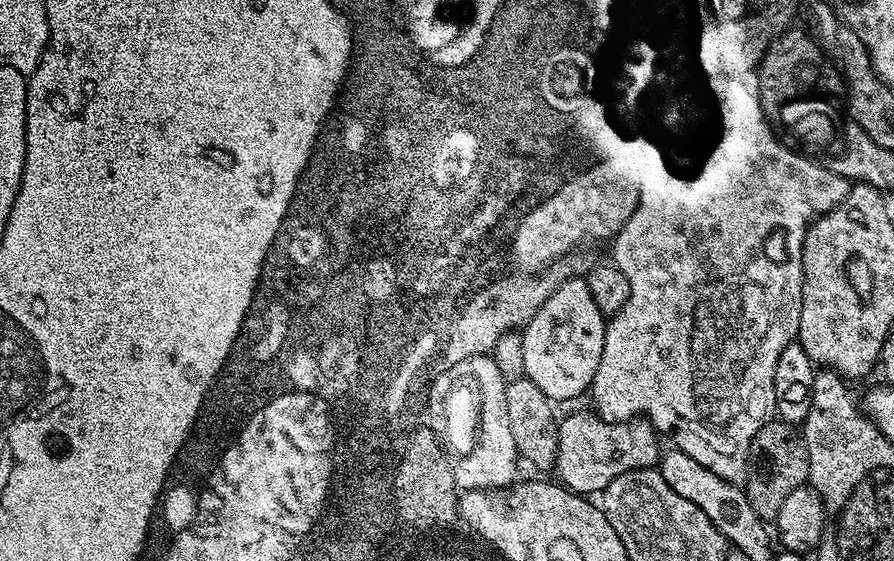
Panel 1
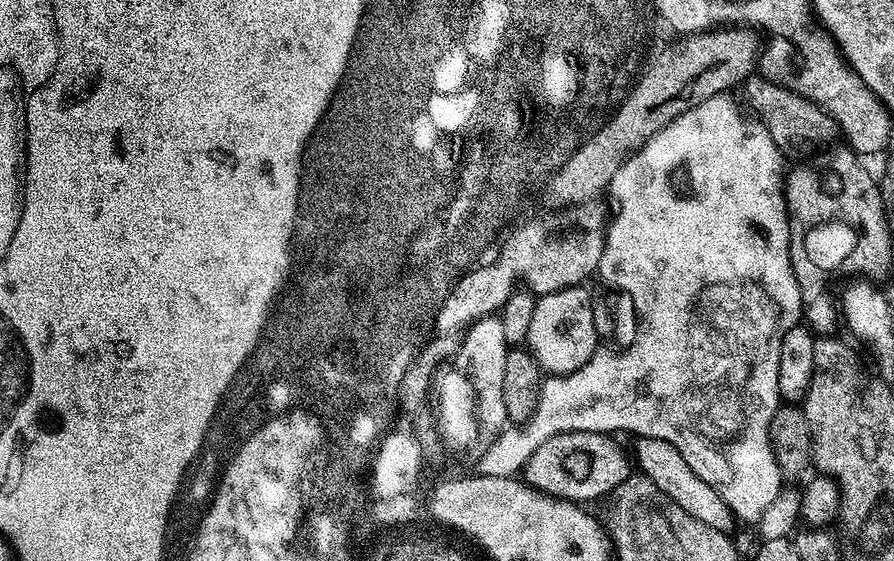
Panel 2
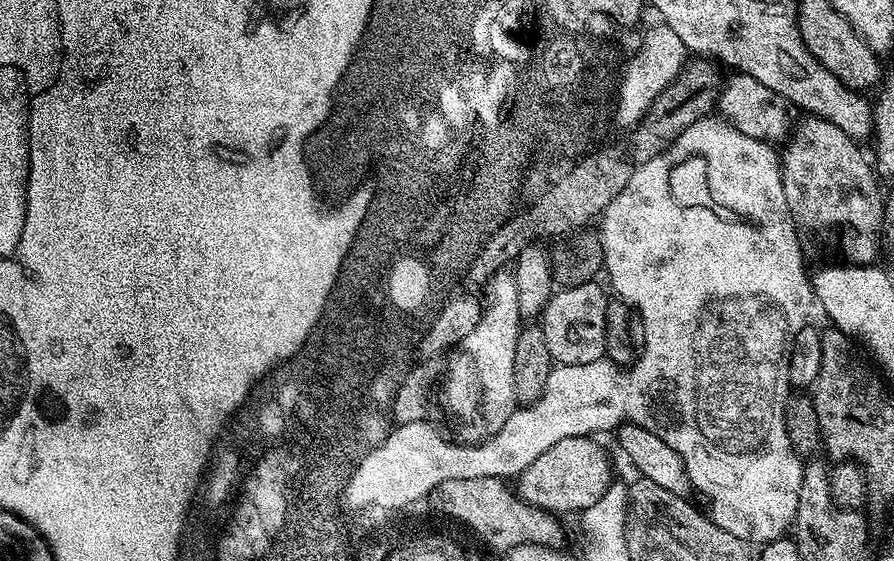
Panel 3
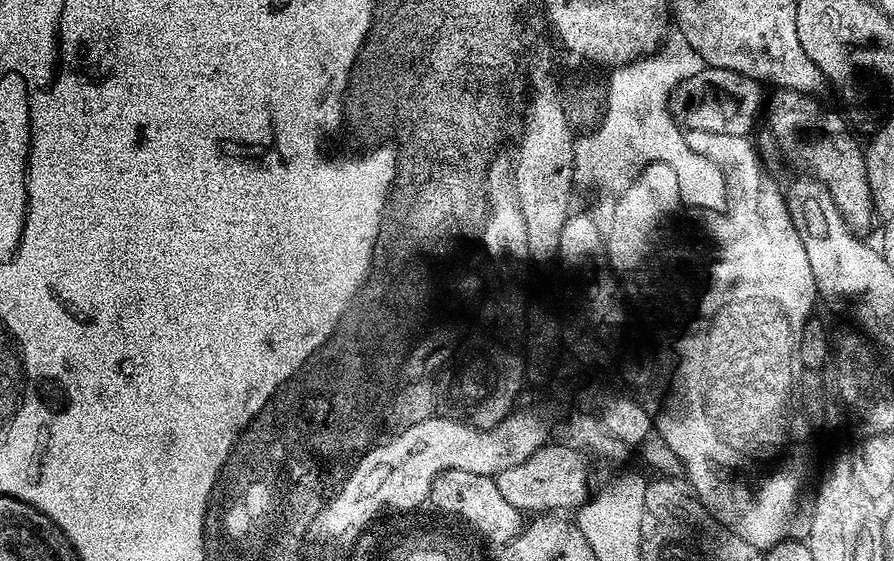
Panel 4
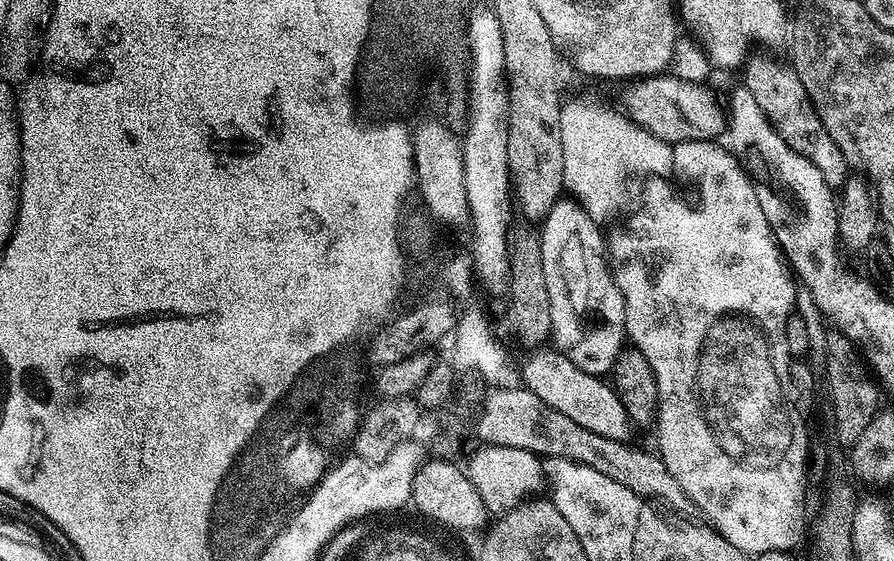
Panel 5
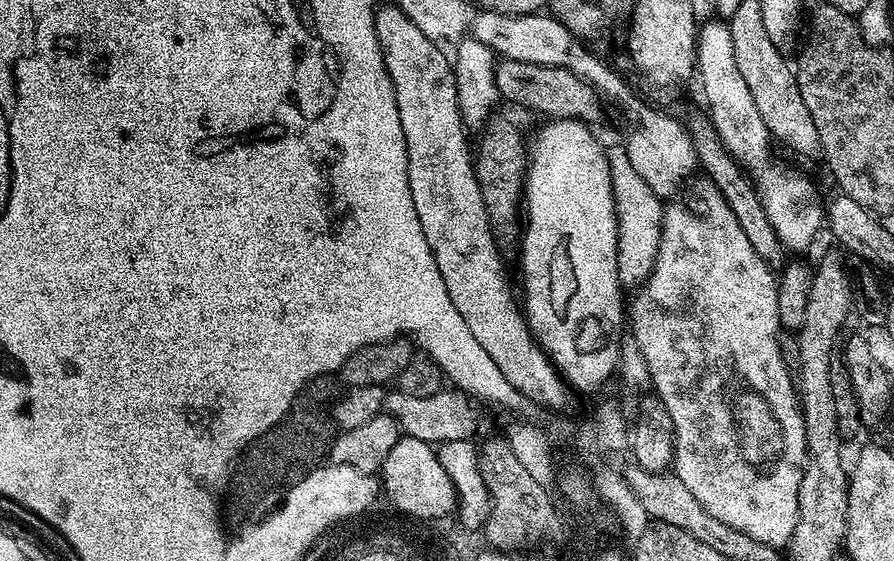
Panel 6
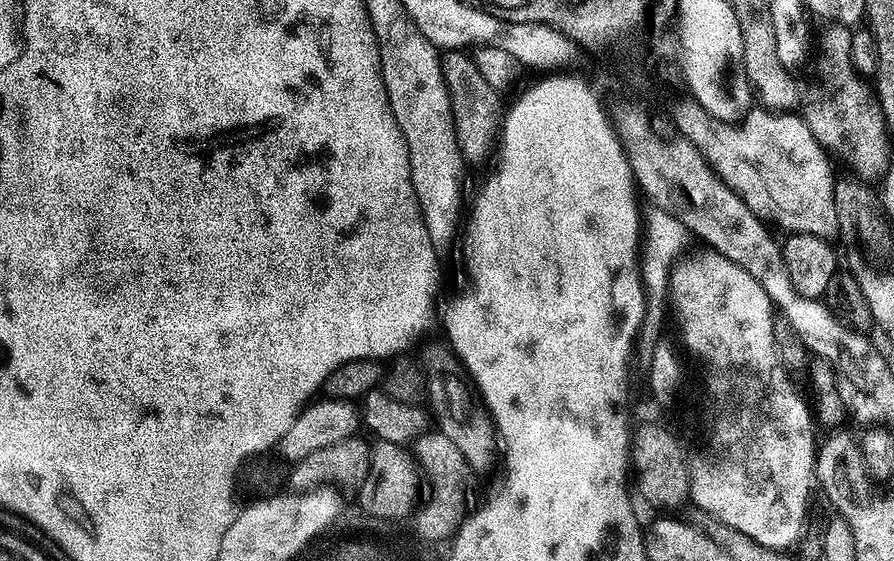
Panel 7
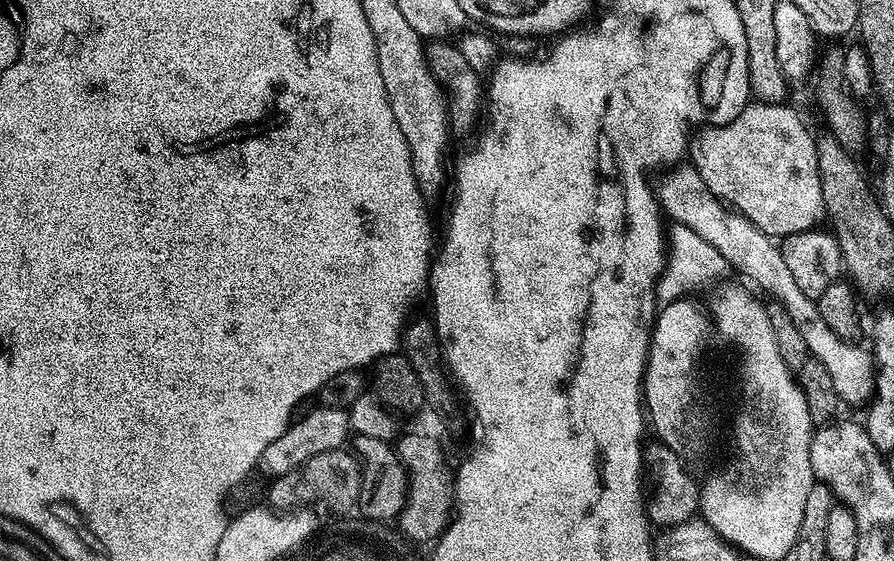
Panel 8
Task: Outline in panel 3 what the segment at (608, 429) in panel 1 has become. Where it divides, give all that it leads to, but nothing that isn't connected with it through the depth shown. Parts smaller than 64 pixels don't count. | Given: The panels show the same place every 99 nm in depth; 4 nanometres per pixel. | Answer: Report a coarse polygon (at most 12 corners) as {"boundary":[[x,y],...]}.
{"boundary":[[571,436],[518,477],[520,499],[583,513],[613,483],[608,452]]}

